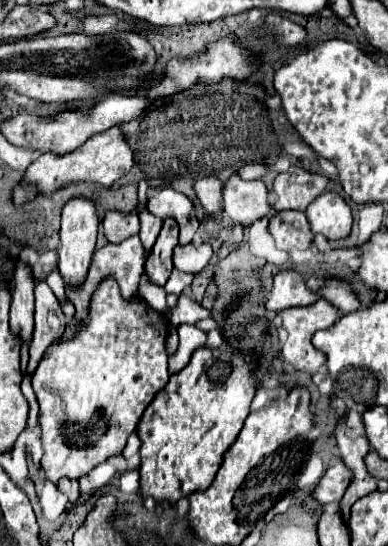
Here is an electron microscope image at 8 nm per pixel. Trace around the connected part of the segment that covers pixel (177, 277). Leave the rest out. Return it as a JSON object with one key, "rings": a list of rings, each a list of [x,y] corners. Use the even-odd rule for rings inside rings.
{"rings":[[[175,269],[175,271],[171,271],[169,281],[165,283],[165,293],[167,293],[167,295],[169,295],[169,293],[181,295],[181,291],[191,285],[191,281],[193,281],[193,275],[191,275],[191,273],[181,273],[181,271]]]}

